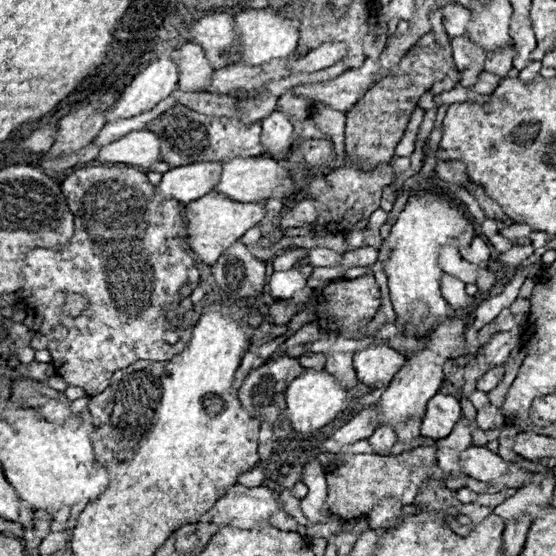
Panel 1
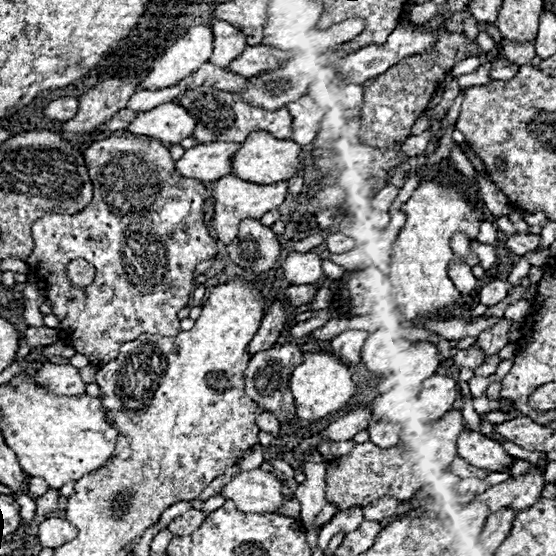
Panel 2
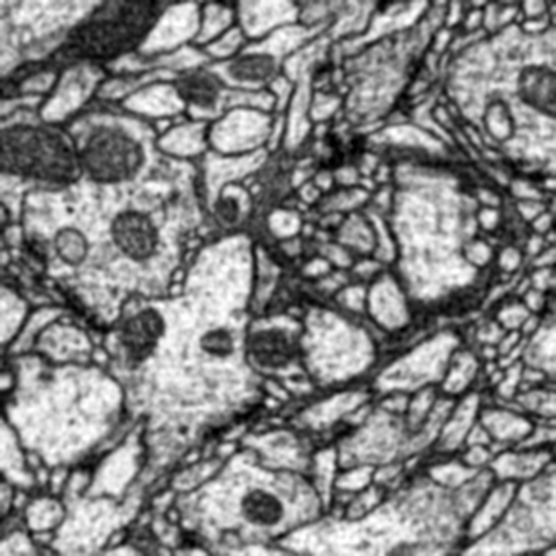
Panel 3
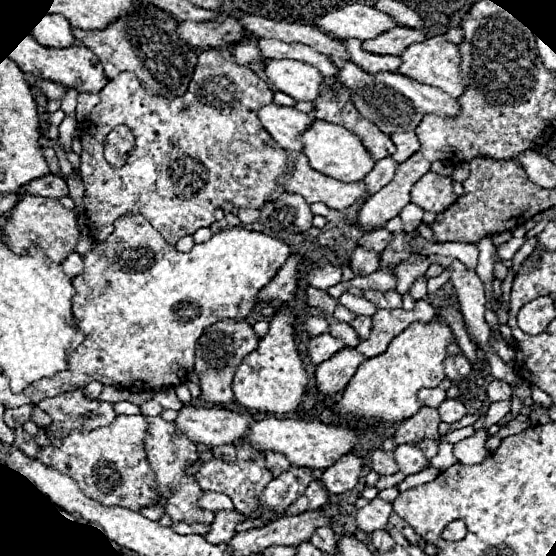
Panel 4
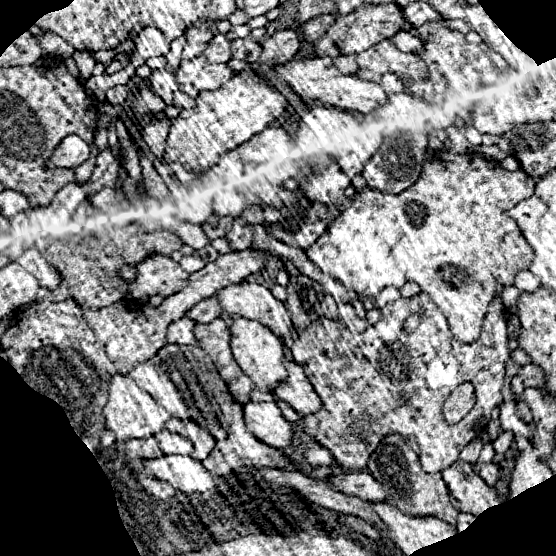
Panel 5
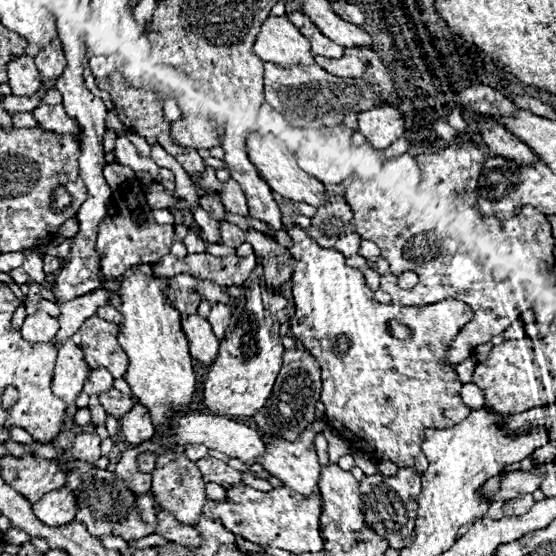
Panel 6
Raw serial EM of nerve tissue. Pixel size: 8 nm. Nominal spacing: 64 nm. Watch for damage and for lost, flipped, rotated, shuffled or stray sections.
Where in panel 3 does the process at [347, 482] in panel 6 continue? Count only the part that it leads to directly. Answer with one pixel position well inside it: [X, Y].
[255, 501]

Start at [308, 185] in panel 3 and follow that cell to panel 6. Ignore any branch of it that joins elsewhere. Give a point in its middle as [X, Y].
[231, 197]

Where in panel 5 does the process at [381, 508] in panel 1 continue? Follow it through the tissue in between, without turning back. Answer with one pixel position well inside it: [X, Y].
[418, 12]

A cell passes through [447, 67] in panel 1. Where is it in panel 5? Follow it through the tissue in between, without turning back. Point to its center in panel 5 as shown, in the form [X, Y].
[91, 258]

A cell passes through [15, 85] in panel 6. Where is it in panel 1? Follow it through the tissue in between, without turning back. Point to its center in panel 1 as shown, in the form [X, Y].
[490, 26]

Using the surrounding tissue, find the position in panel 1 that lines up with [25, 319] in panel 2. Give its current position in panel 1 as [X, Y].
[17, 355]

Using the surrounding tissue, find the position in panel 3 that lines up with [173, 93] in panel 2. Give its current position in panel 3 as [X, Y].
[157, 71]

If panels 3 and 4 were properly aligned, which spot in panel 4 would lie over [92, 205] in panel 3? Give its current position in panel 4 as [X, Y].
[170, 124]

